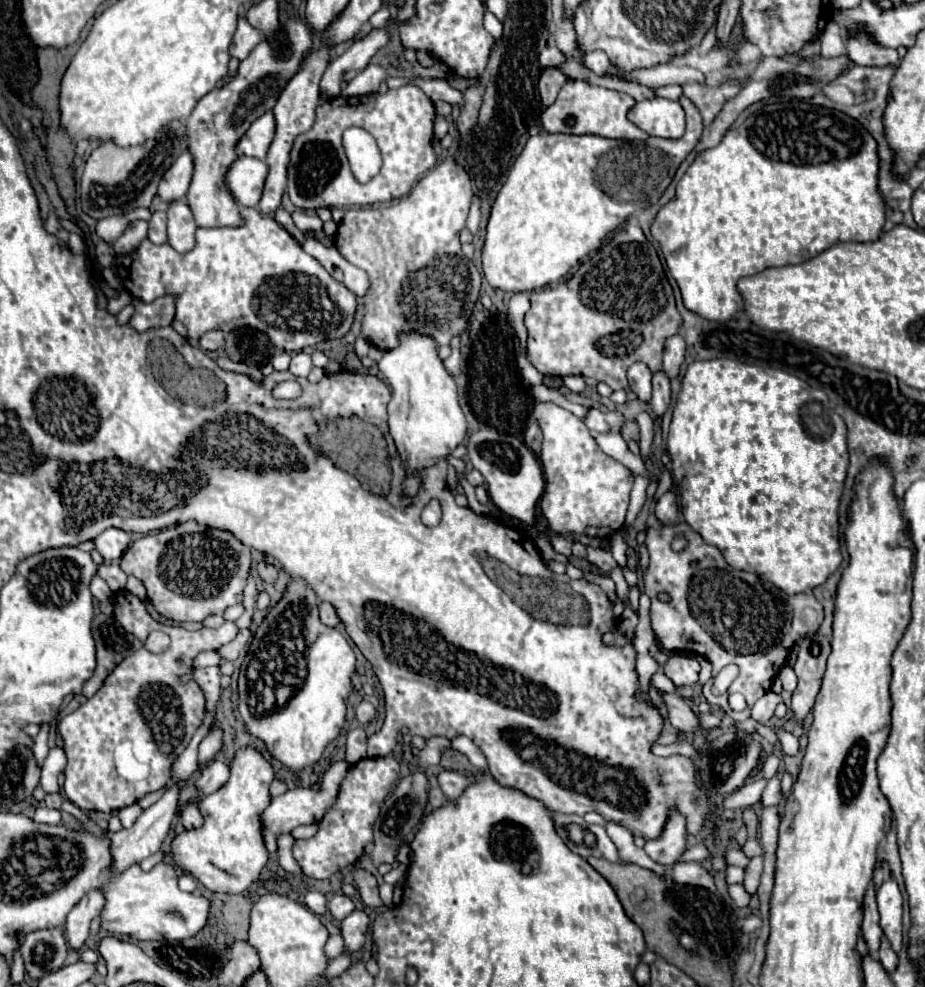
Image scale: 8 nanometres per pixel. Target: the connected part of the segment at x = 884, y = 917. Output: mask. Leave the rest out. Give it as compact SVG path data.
M889 877L877 891L877 905L879 905L879 915L881 915L881 929L891 941L891 947L895 953L901 951L903 947L903 937L901 937L901 915L903 915L903 895L899 891L899 885L893 877Z

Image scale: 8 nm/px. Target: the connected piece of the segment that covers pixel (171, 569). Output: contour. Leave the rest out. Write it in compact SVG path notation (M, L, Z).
M195 521L161 529L131 543L121 559L121 569L143 581L149 601L155 609L173 621L203 621L209 615L223 615L227 607L243 601L243 589L251 571L251 549L239 543L229 531L203 527Z

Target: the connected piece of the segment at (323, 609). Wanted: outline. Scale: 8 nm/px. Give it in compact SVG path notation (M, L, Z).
M325 601L319 603L319 617L329 627L339 627L341 625L341 621L339 621L339 617L337 617L337 613L335 613L331 603L325 603Z

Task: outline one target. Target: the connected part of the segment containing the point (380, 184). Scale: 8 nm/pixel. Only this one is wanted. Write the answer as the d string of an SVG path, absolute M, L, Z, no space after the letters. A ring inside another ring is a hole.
M415 85L389 89L385 95L371 93L363 97L323 99L317 107L317 119L313 127L301 133L291 147L287 167L287 193L291 203L299 209L355 207L403 197L411 191L415 181L437 163L431 147L433 121L433 103ZM353 125L369 131L383 151L383 167L367 185L361 185L353 179L341 145L341 133Z

